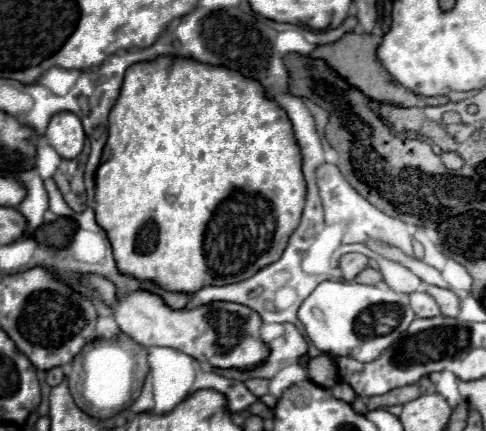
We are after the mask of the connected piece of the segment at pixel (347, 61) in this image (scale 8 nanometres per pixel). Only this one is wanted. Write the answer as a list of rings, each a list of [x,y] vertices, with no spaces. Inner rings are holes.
[[[350,32],[348,36],[342,36],[338,42],[334,44],[324,44],[324,46],[318,46],[310,56],[312,58],[322,58],[326,60],[332,68],[336,68],[336,72],[340,72],[340,76],[344,76],[352,86],[360,88],[368,98],[376,100],[376,102],[388,102],[388,104],[398,104],[398,106],[440,106],[440,104],[446,104],[448,98],[446,96],[420,96],[420,94],[414,94],[410,90],[406,90],[402,84],[398,84],[396,80],[390,78],[390,74],[386,72],[386,68],[382,66],[376,50],[382,42],[382,36],[376,36],[376,34],[356,34],[356,32]]]

